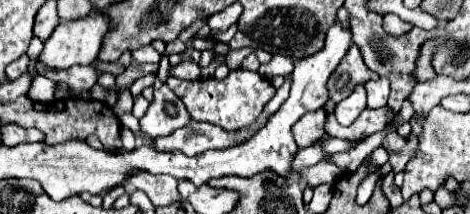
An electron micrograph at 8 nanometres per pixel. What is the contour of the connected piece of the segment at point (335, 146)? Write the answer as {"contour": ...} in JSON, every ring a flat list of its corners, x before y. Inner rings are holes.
{"contour":[[329,139,329,141,323,141,323,149,325,149,327,155,331,155,331,153,339,153,339,151,349,151,349,149,353,149,359,143,363,143,363,139,361,141,353,141,353,143,347,143,345,139]]}

